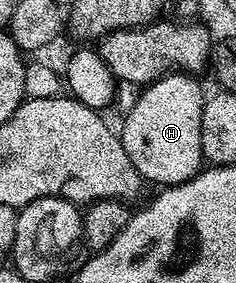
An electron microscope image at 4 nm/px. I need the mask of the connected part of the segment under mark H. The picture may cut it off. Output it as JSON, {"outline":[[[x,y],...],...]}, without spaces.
{"outline":[[[191,73],[160,75],[140,90],[136,104],[122,116],[121,138],[129,161],[148,184],[183,183],[198,175],[205,160],[201,149],[201,113],[205,91]]]}

